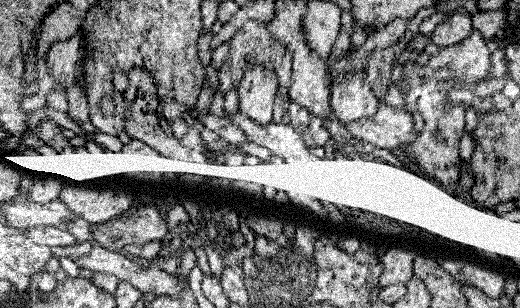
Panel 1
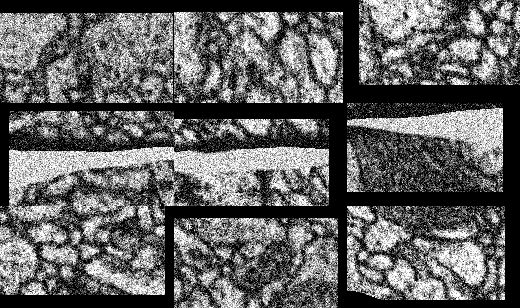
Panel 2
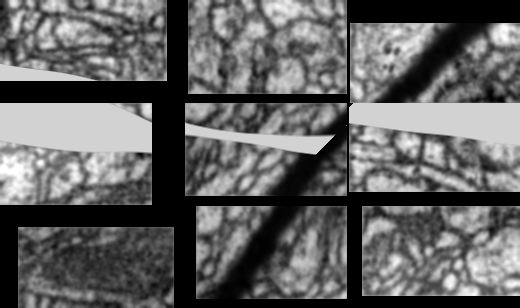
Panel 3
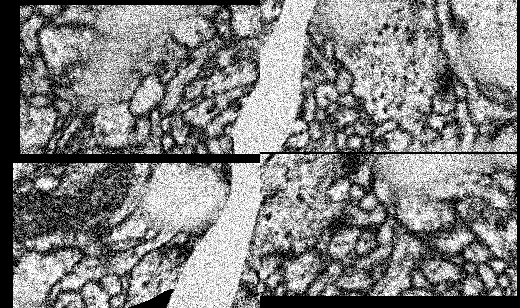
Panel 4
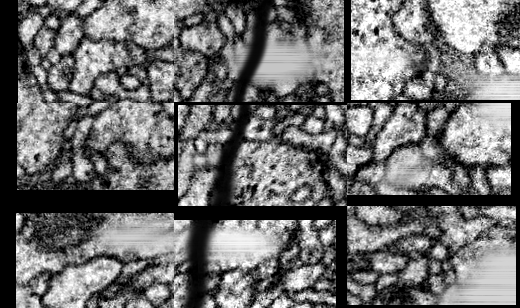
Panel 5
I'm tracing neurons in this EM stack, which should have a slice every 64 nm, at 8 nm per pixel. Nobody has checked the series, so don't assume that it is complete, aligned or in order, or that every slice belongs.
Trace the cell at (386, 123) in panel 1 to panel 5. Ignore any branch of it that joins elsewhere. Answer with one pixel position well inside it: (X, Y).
(142, 124)

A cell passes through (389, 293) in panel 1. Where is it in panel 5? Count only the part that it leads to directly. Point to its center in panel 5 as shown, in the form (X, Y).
(158, 293)

